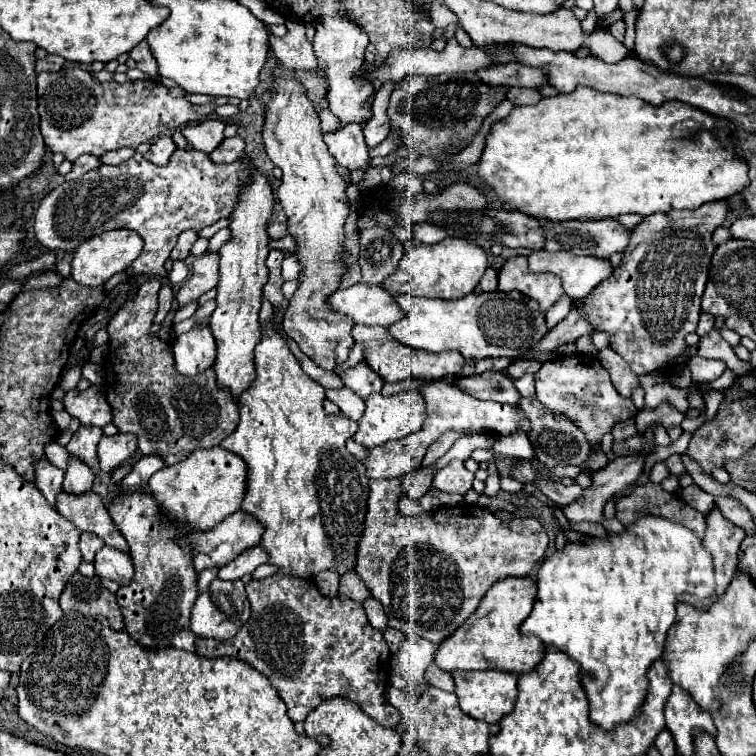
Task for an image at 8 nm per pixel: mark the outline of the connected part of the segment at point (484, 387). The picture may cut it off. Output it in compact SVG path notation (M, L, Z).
M484 372L484 374L476 374L470 378L458 378L454 380L454 384L476 396L476 398L484 398L484 400L494 400L500 404L510 404L510 406L518 406L520 404L520 394L512 384L512 378L506 376L504 372Z

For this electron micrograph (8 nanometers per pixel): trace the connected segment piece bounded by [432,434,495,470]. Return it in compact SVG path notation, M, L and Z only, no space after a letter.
M484 434L463 436L459 438L450 448L450 450L436 462L432 464L432 468L444 468L453 459L462 461L471 457L475 449L491 449L494 444L495 438Z

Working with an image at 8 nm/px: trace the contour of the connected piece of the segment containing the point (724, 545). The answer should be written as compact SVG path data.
M714 506L706 514L706 532L704 544L710 548L714 558L714 574L716 574L716 594L722 596L728 584L732 582L734 570L738 566L738 548L744 540L744 530L728 522L718 506Z

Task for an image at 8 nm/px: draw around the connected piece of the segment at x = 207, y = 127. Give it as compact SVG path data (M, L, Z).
M204 120L200 124L182 128L182 134L192 148L196 148L204 154L210 154L212 150L216 150L216 146L222 144L224 128L226 128L226 124L222 120Z

